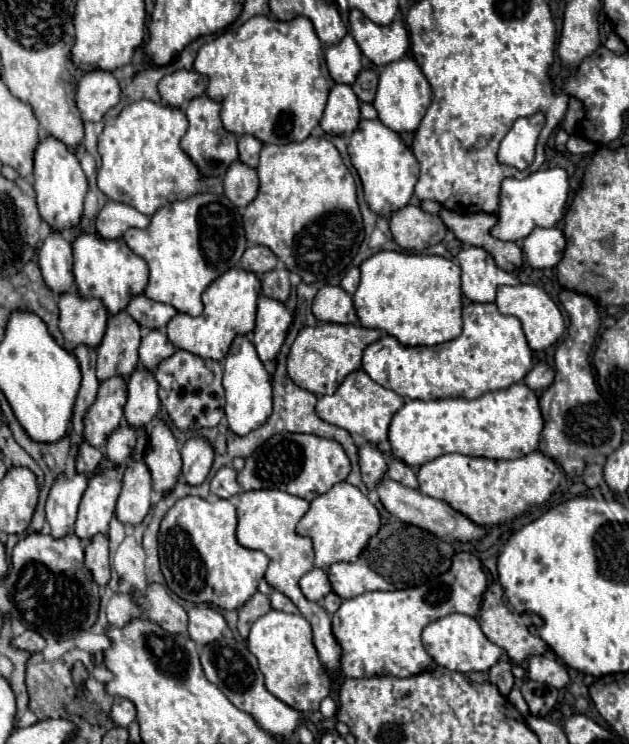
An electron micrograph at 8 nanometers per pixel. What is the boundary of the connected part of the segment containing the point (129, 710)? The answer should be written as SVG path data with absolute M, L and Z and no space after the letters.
M115 698L113 700L113 708L111 708L111 718L117 726L127 728L133 720L135 720L135 704L131 700L125 698Z

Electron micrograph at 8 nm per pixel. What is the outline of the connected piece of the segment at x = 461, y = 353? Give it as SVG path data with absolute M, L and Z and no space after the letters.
M467 304L463 308L463 332L459 338L437 344L437 346L403 346L395 336L381 336L377 342L369 344L363 352L363 370L381 384L391 388L401 398L417 400L441 400L441 398L479 398L487 392L497 392L521 382L529 368L533 366L533 350L529 348L521 322L515 316L505 316L491 304Z

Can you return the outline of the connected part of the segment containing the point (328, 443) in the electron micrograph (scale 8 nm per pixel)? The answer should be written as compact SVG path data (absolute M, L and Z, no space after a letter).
M279 432L261 444L249 458L245 458L245 468L237 474L237 482L243 486L243 490L261 490L273 486L311 502L335 484L343 482L349 472L351 462L341 444L335 440L319 438L313 434Z

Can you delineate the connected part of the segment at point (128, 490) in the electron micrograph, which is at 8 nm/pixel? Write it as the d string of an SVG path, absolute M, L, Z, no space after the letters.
M129 462L123 474L123 490L117 500L115 516L123 524L137 526L151 508L151 476L145 462Z

